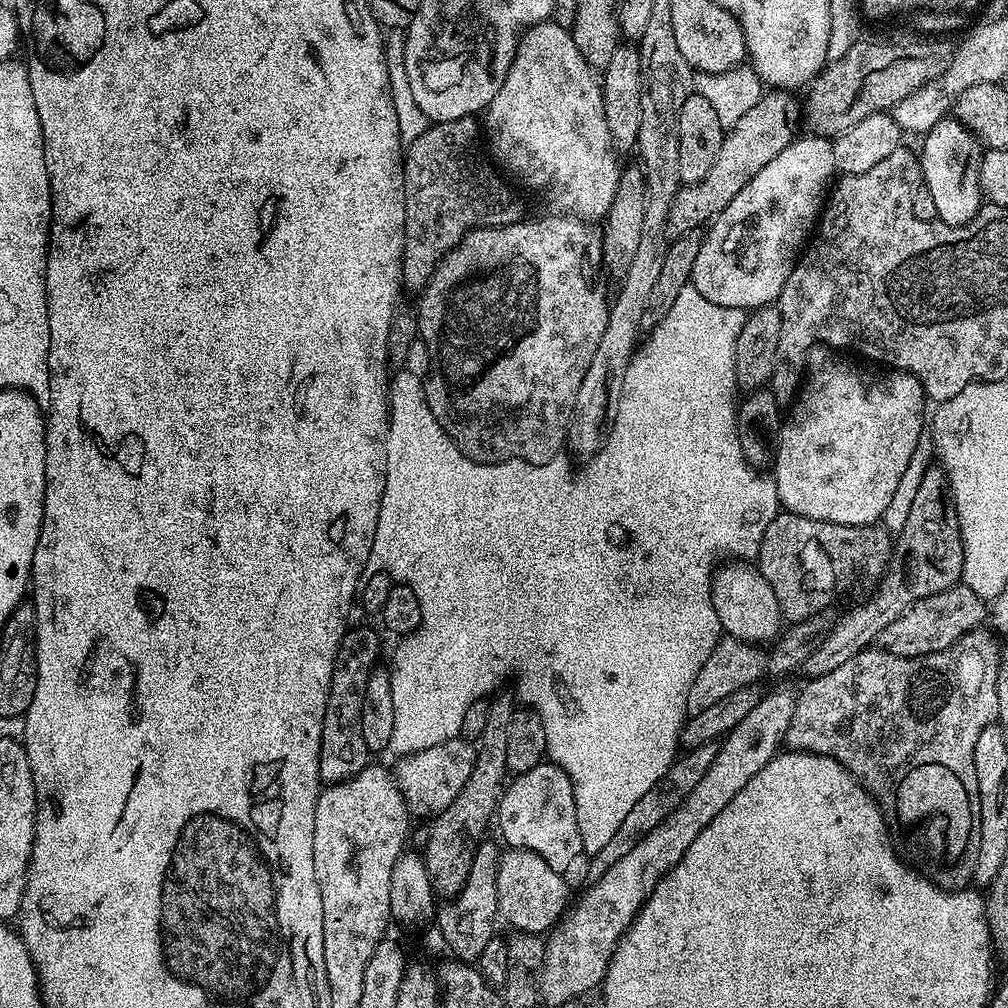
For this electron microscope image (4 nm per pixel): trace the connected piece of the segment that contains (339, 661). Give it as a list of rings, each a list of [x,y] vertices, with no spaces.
[[[349,627],[334,662],[320,743],[320,779],[325,785],[354,778],[370,763],[370,750],[362,739],[362,702],[370,674],[378,667],[380,636],[372,628]]]

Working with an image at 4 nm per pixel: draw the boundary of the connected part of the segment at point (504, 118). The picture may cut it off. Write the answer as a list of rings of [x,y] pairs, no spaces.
[[[545,22],[532,26],[520,36],[516,54],[512,58],[512,64],[508,68],[506,78],[502,82],[498,94],[494,94],[494,98],[489,102],[486,111],[483,113],[482,132],[486,137],[486,148],[490,153],[491,159],[493,161],[508,160],[509,166],[516,168],[518,175],[524,176],[525,186],[533,188],[536,192],[544,192],[545,198],[556,207],[553,209],[557,213],[567,214],[569,217],[581,222],[596,222],[592,220],[603,221],[607,217],[608,211],[614,202],[616,191],[618,190],[622,168],[621,165],[616,165],[618,156],[612,147],[612,135],[606,126],[601,81],[598,79],[594,69],[586,62],[586,58],[582,58],[582,54],[574,42],[571,31],[563,29],[562,26],[558,26],[553,22]]]

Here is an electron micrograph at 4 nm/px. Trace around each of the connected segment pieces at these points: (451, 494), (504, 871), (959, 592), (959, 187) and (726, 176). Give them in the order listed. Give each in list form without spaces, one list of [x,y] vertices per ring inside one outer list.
[[[697,294],[680,296],[678,302],[674,306],[670,306],[670,314],[666,314],[666,318],[662,318],[662,322],[658,322],[658,326],[647,333],[648,341],[646,341],[646,336],[642,347],[633,355],[620,387],[620,401],[616,407],[616,417],[612,423],[608,441],[604,443],[602,450],[597,456],[591,457],[585,463],[588,465],[577,476],[572,473],[571,466],[564,461],[564,458],[557,458],[545,464],[528,464],[524,460],[504,460],[501,464],[477,464],[475,460],[471,460],[469,456],[465,456],[460,451],[459,446],[444,433],[442,426],[434,418],[424,393],[424,380],[421,377],[415,376],[408,371],[400,370],[397,371],[399,372],[397,376],[395,373],[390,380],[388,437],[386,438],[386,486],[382,494],[382,506],[378,510],[378,526],[374,530],[374,546],[370,550],[367,571],[369,573],[384,572],[392,577],[395,583],[410,586],[410,590],[414,590],[414,594],[418,594],[418,606],[422,606],[422,622],[416,627],[415,632],[408,633],[407,636],[399,641],[400,645],[397,646],[396,653],[392,656],[392,664],[390,663],[392,693],[394,694],[394,734],[390,734],[388,748],[391,751],[396,751],[397,757],[403,758],[412,756],[415,752],[426,750],[430,746],[438,746],[447,740],[457,739],[460,736],[462,718],[466,718],[466,710],[470,710],[470,706],[474,701],[491,697],[497,691],[495,688],[507,676],[516,676],[517,693],[515,692],[515,695],[518,697],[518,700],[518,695],[520,695],[519,703],[535,710],[542,718],[542,726],[546,726],[547,759],[551,763],[557,764],[568,775],[570,782],[574,786],[574,798],[576,799],[576,809],[578,810],[578,834],[582,834],[584,852],[592,858],[599,854],[602,846],[606,846],[606,842],[610,842],[610,838],[614,838],[614,830],[618,830],[618,826],[622,826],[622,822],[626,819],[626,814],[630,814],[630,809],[633,808],[634,802],[638,802],[638,798],[642,798],[642,794],[646,794],[646,790],[650,790],[650,786],[654,786],[659,782],[677,759],[676,743],[678,745],[681,743],[681,732],[684,729],[686,717],[689,715],[688,695],[690,694],[690,686],[694,682],[694,678],[698,678],[698,670],[702,670],[706,658],[710,658],[710,654],[716,649],[717,644],[722,639],[722,629],[718,622],[718,614],[714,610],[714,602],[712,601],[712,578],[718,567],[718,562],[727,561],[729,558],[736,562],[755,561],[760,554],[760,543],[766,534],[766,526],[770,526],[770,522],[774,522],[774,518],[782,511],[780,495],[776,492],[775,479],[771,475],[765,474],[761,469],[750,466],[750,462],[746,462],[746,458],[742,454],[740,439],[736,436],[738,389],[736,387],[736,375],[734,374],[734,346],[736,345],[738,334],[742,334],[741,323],[742,316],[739,311],[726,306],[715,305],[714,302],[707,301],[706,298]]]
[[[508,848],[501,855],[496,871],[499,915],[502,920],[513,924],[517,933],[544,934],[555,928],[570,904],[568,884],[564,879],[561,873],[546,866],[538,854],[525,848]]]
[[[963,582],[946,589],[938,596],[940,608],[924,608],[928,606],[910,606],[894,622],[890,622],[884,630],[886,650],[895,656],[914,658],[946,650],[957,644],[963,636],[977,631],[986,620],[986,601],[974,590],[970,590]]]
[[[939,120],[923,137],[924,153],[920,168],[924,171],[922,182],[930,188],[938,218],[950,226],[968,224],[982,207],[980,190],[980,157],[982,144],[959,120]]]
[[[768,90],[761,96],[758,102],[754,102],[754,106],[747,114],[742,114],[742,118],[738,118],[736,124],[731,125],[724,133],[724,141],[722,142],[722,150],[718,150],[718,158],[714,158],[714,166],[710,166],[710,174],[706,174],[706,178],[702,178],[702,182],[697,184],[685,184],[681,187],[680,192],[674,198],[672,203],[672,213],[668,216],[669,225],[677,233],[684,233],[695,228],[707,225],[709,222],[715,221],[719,217],[720,212],[726,210],[726,206],[737,197],[738,192],[768,162],[777,158],[782,150],[790,146],[797,139],[796,123],[799,125],[802,120],[802,108],[791,91],[788,90]]]

